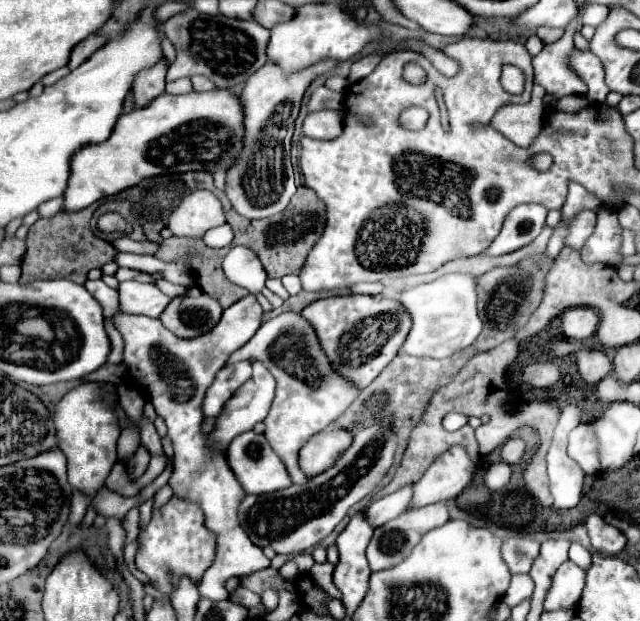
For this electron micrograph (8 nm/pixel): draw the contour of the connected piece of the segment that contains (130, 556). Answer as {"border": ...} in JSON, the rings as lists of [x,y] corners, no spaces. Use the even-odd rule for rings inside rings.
{"border":[[[136,538],[131,543],[127,543],[125,547],[125,561],[127,561],[127,567],[129,567],[129,571],[139,579],[139,581],[143,581],[145,585],[149,585],[151,581],[149,581],[149,577],[145,577],[145,573],[141,573],[139,569],[137,569],[135,565],[135,555],[139,548],[139,540]]]}

